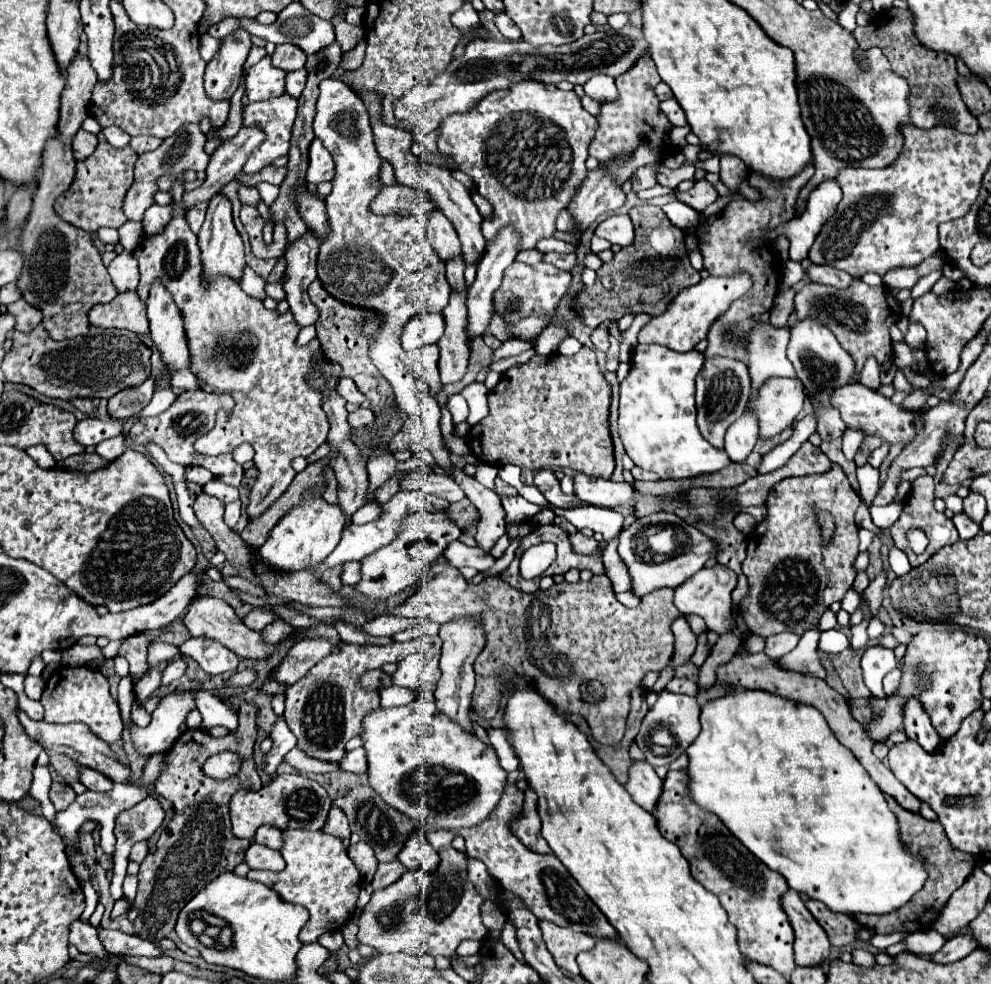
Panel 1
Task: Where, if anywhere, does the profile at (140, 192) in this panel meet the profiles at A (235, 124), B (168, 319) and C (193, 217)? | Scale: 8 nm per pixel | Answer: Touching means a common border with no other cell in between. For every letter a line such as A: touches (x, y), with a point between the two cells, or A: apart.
A: touches (204, 148)
B: apart
C: apart

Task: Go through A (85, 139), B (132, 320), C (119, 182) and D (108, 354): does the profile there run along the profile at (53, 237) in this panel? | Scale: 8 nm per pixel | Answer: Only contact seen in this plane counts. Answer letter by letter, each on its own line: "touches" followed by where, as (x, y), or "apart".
A: touches (72, 143)
B: touches (100, 303)
C: touches (62, 194)
D: touches (63, 339)

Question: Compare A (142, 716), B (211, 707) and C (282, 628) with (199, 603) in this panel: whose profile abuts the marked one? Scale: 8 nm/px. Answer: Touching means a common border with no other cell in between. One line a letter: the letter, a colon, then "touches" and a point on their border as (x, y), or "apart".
A: apart
B: apart
C: touches (265, 641)

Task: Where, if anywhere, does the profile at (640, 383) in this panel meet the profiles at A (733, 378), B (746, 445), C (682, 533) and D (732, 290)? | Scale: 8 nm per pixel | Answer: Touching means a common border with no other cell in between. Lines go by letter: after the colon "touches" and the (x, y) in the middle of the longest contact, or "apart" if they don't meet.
A: touches (696, 412)
B: touches (727, 455)
C: apart
D: touches (667, 347)

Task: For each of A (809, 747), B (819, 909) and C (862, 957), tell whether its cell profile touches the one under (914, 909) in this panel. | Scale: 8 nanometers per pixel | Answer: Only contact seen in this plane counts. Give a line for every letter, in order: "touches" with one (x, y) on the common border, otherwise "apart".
A: touches (908, 852)
B: touches (855, 920)
C: apart

